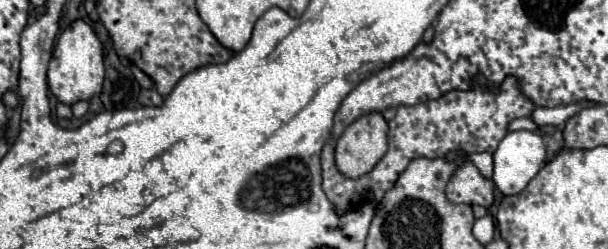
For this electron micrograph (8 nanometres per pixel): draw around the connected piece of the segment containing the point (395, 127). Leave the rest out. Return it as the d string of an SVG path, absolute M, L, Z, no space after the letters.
M476 75L472 89L468 91L448 91L438 99L430 99L418 105L400 105L396 109L396 117L390 121L390 131L388 131L388 153L378 161L378 165L358 177L358 179L348 179L344 177L336 163L334 163L334 145L326 143L322 149L322 189L330 203L334 205L338 215L344 215L346 211L358 209L364 199L366 191L372 191L372 197L376 203L384 197L388 189L394 187L398 181L400 173L408 167L408 163L416 157L444 157L450 151L464 151L468 155L472 153L494 153L500 139L508 133L510 121L516 117L530 117L534 107L532 101L520 91L520 83L516 77L508 75L500 87L498 93L490 91L486 87L486 77Z

